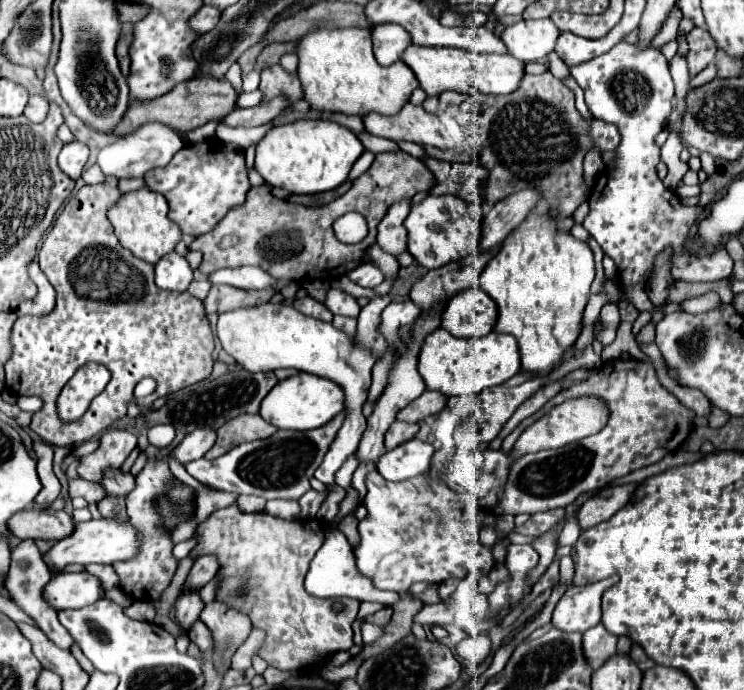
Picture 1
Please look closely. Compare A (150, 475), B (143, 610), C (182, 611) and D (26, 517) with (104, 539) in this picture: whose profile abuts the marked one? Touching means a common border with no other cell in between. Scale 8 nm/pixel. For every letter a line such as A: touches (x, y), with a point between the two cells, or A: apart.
A: touches (138, 546)
B: apart
C: apart
D: touches (67, 535)

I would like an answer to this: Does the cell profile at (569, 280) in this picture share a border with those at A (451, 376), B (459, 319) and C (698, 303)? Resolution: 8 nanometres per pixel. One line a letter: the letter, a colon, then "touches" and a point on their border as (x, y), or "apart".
A: touches (517, 344)
B: touches (494, 303)
C: apart

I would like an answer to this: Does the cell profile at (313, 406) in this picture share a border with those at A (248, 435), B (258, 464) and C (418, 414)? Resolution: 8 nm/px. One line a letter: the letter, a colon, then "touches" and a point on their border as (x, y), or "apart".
A: touches (267, 421)
B: touches (310, 429)
C: apart

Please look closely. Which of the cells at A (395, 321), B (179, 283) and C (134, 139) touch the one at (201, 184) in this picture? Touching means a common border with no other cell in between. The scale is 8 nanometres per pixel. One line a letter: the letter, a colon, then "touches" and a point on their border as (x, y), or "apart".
A: apart
B: apart
C: touches (166, 164)

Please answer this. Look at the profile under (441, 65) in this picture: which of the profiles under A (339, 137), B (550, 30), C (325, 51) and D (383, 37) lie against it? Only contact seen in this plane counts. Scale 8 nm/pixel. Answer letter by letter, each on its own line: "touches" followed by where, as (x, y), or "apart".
A: apart
B: touches (517, 58)
C: touches (412, 71)
D: touches (404, 51)

